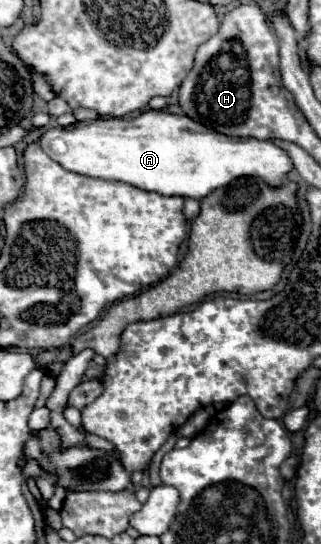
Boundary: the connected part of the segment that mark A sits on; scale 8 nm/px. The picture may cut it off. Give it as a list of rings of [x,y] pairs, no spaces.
[[[142,110],[136,118],[96,118],[74,122],[70,126],[56,126],[42,134],[40,146],[54,162],[70,172],[90,178],[126,182],[140,190],[156,192],[162,196],[188,196],[198,200],[212,190],[226,186],[238,176],[260,176],[270,186],[280,186],[292,168],[288,154],[268,140],[224,136],[216,130],[210,130],[208,126],[202,126],[200,122],[194,122],[186,114],[180,116],[164,110]]]

